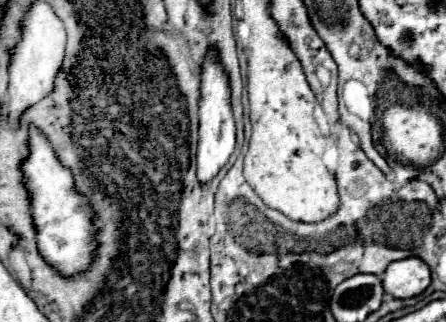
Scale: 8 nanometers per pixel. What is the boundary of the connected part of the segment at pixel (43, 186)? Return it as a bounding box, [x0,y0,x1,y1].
[22,129,96,275]

